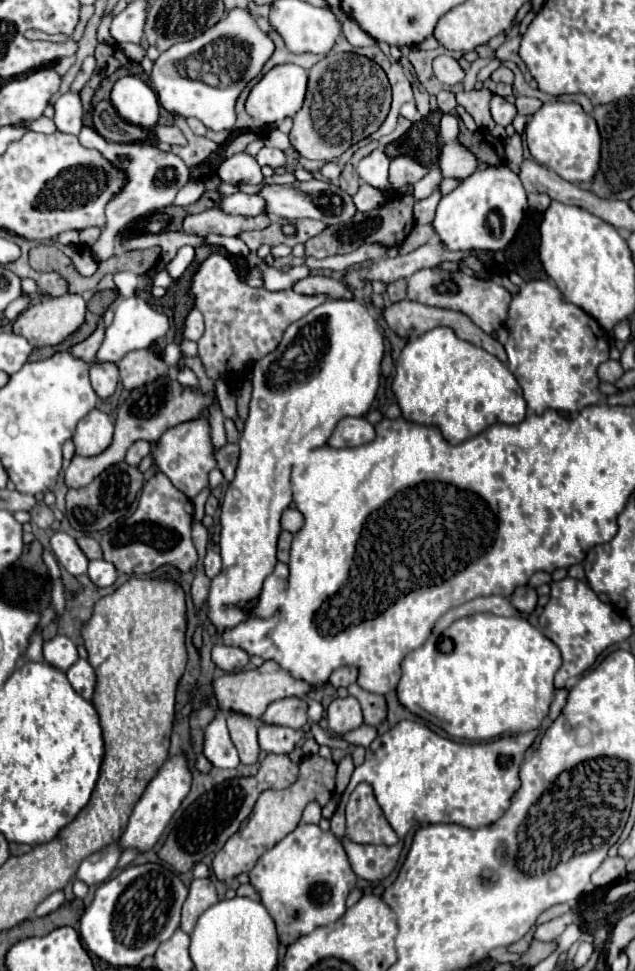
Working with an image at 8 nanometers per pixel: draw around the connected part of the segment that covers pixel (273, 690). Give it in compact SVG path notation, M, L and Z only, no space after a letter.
M266 661L262 667L252 669L252 671L240 671L240 673L230 673L230 675L222 675L218 679L212 681L212 691L210 695L216 697L218 709L222 713L228 711L236 711L242 713L254 721L260 719L260 715L266 711L266 707L272 701L290 697L290 689L304 689L304 681L298 681L294 677L288 675L288 671L284 671L280 665L276 665L274 661Z

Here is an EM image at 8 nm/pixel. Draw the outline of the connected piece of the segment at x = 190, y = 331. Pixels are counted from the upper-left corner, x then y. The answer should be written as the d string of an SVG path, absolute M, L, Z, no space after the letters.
M192 309L186 317L186 329L184 329L184 337L186 339L192 339L192 341L198 341L204 333L204 319L202 319L202 313L198 309Z

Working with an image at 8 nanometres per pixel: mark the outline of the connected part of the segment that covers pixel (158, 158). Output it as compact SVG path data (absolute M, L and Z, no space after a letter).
M84 127L80 133L80 143L84 147L98 149L118 171L124 173L124 187L108 201L106 205L106 229L102 229L102 235L96 245L92 245L92 253L98 261L110 259L114 255L114 243L116 235L122 233L134 219L150 215L154 211L160 211L168 205L172 205L176 193L192 179L190 169L186 163L174 155L174 153L164 153L152 143L110 143L102 135L98 135L94 129Z

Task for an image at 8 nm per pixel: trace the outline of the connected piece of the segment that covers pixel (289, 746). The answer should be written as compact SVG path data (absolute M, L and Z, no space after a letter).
M266 723L258 727L258 743L260 743L260 749L266 753L290 753L302 737L304 735L298 729L276 727Z

